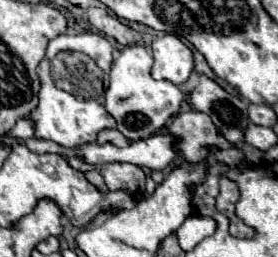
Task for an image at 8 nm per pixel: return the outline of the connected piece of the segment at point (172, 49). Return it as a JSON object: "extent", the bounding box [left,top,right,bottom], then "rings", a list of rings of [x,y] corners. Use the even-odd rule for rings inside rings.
{"extent":[153,35,193,85],"rings":[[[163,35],[153,39],[153,69],[155,79],[167,79],[175,85],[183,85],[193,71],[193,53],[175,35]]]}

